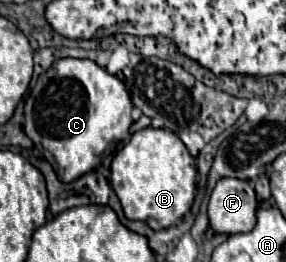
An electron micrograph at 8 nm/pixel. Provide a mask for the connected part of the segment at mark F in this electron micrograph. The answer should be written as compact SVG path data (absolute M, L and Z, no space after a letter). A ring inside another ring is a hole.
M221 178L211 192L207 214L215 232L249 232L255 226L257 214L255 188L247 180Z

